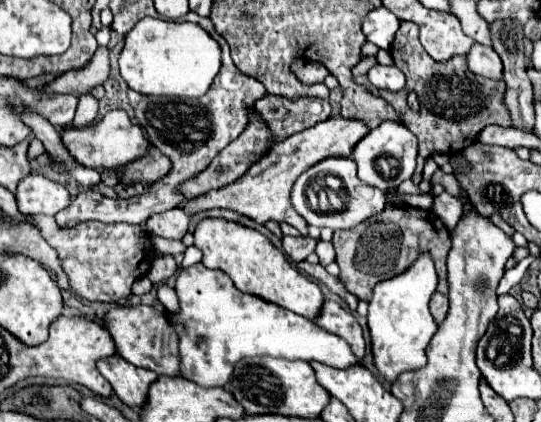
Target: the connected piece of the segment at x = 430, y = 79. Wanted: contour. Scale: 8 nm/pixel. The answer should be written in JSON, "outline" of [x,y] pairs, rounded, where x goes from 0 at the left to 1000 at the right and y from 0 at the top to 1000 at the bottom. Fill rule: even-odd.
{"outline":[[[750,50],[739,55],[732,92],[728,92],[728,102],[721,111],[721,130],[728,140],[728,154],[750,178],[750,206],[743,216],[732,216],[732,220],[702,216],[702,230],[713,235],[732,258],[732,268],[739,273],[739,287],[773,325],[773,391],[769,391],[769,405],[762,415],[765,434],[780,429],[784,386],[799,363],[850,363],[861,344],[872,344],[884,329],[884,320],[887,320],[887,310],[895,301],[902,301],[902,296],[943,301],[946,296],[943,268],[939,268],[939,258],[932,249],[935,197],[932,192],[906,192],[898,182],[884,182],[884,178],[869,173],[861,135],[835,135],[832,145],[802,145],[780,116],[780,107],[773,97],[773,59],[750,55]],[[762,216],[773,225],[773,244],[776,244],[773,263],[762,263],[758,249],[754,249],[754,220],[762,220]]]}

